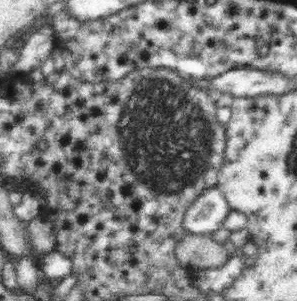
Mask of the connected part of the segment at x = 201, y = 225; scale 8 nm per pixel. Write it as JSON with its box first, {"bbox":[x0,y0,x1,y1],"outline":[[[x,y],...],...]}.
{"bbox":[184,185,233,234],"outline":[[[216,185],[202,191],[189,207],[184,227],[192,234],[210,234],[225,227],[233,208]]]}

